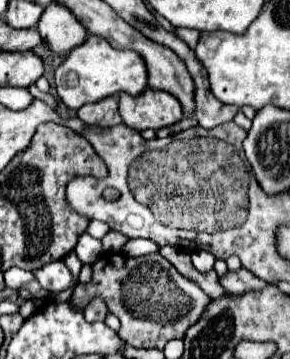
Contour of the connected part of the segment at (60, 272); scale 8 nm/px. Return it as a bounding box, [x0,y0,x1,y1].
[33,260,73,292]

